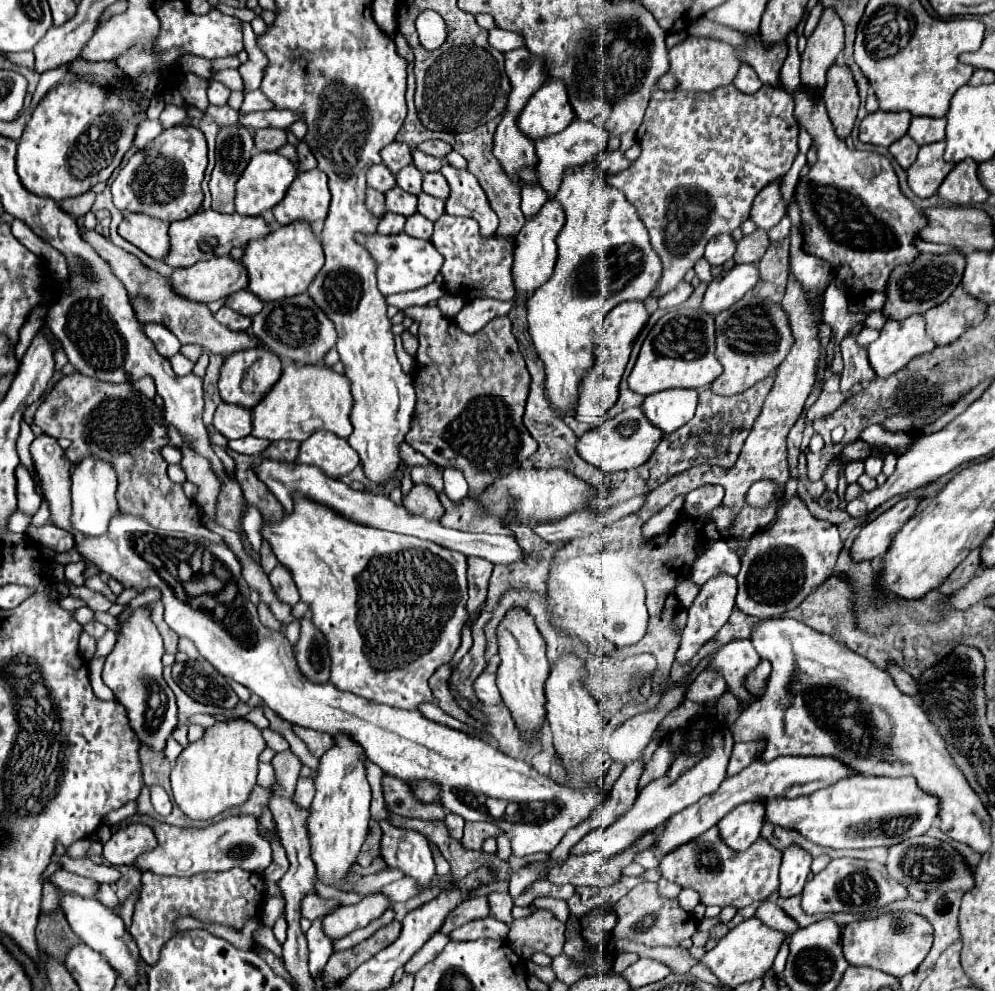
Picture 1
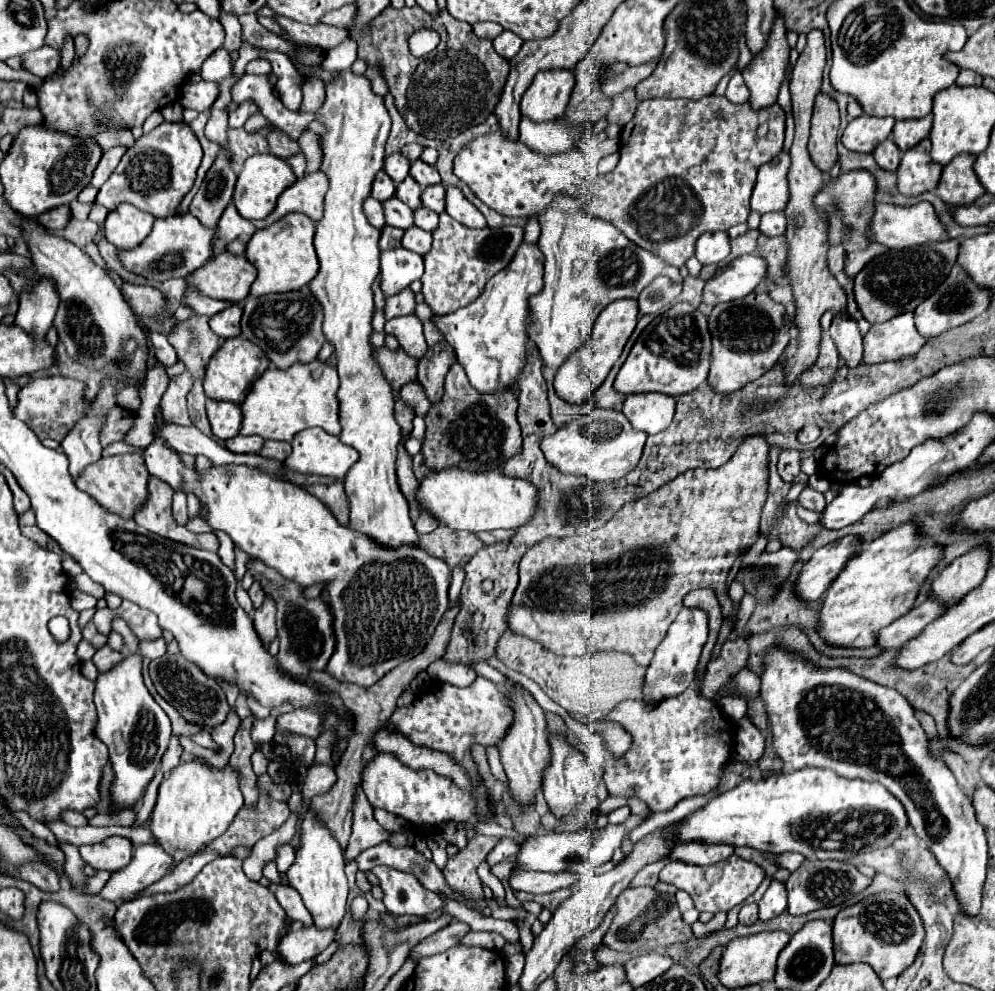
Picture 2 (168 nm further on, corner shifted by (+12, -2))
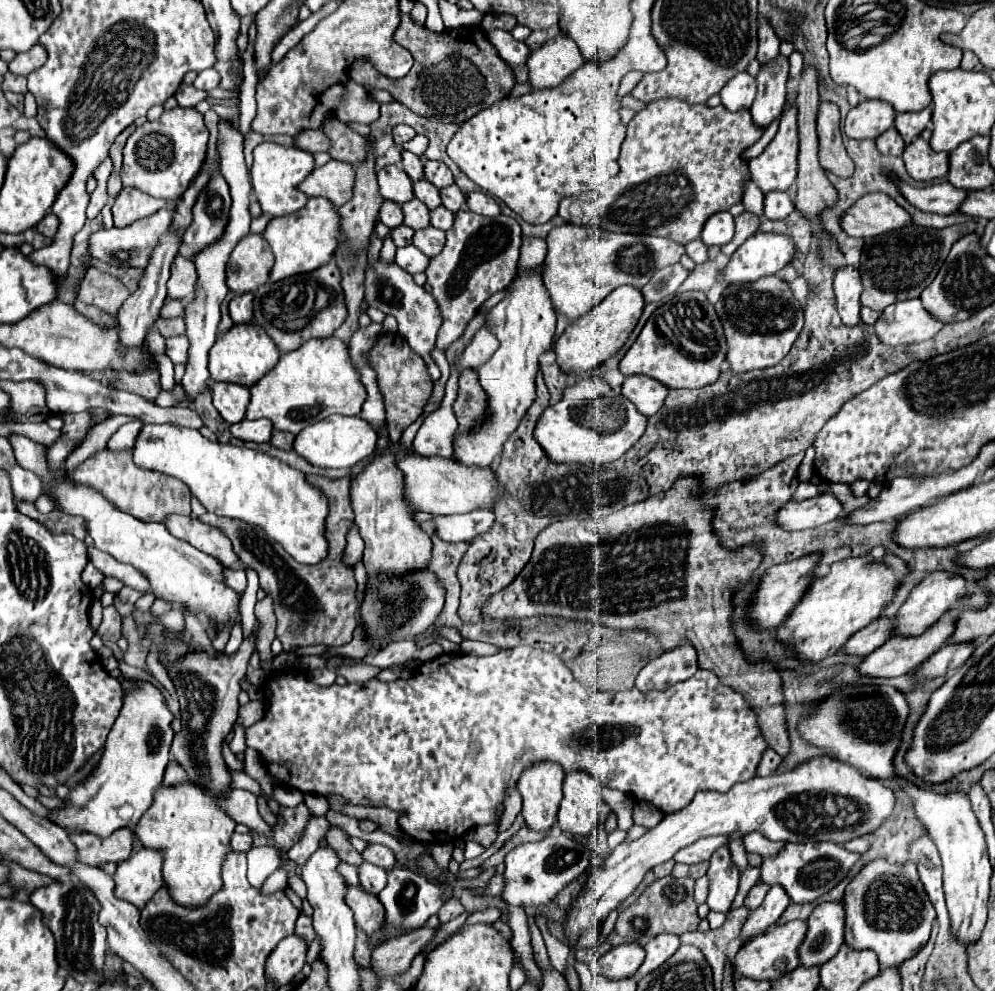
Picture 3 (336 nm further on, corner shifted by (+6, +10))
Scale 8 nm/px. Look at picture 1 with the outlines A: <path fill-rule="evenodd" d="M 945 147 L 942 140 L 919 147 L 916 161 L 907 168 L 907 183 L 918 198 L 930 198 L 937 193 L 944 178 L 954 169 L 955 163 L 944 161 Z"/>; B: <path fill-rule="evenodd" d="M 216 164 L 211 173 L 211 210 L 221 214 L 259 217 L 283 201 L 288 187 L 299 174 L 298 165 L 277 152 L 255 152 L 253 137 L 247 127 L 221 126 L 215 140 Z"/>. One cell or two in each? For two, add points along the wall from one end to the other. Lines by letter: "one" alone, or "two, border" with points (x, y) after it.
A: one
B: two, border (254, 151), (235, 183), (234, 208), (236, 212)

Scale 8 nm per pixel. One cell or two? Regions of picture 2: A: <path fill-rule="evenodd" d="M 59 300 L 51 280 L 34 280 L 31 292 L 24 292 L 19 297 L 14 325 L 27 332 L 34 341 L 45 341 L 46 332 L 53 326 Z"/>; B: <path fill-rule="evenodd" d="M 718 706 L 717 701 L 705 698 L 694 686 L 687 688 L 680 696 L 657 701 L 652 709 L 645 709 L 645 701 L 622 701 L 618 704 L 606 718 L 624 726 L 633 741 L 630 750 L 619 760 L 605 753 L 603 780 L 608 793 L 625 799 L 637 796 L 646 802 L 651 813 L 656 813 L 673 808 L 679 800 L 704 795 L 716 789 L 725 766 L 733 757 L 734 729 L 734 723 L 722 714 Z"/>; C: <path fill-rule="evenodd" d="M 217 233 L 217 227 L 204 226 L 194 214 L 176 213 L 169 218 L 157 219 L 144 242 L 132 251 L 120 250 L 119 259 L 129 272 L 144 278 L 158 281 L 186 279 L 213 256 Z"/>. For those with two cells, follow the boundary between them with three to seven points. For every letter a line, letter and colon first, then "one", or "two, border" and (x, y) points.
A: one
B: one
C: one

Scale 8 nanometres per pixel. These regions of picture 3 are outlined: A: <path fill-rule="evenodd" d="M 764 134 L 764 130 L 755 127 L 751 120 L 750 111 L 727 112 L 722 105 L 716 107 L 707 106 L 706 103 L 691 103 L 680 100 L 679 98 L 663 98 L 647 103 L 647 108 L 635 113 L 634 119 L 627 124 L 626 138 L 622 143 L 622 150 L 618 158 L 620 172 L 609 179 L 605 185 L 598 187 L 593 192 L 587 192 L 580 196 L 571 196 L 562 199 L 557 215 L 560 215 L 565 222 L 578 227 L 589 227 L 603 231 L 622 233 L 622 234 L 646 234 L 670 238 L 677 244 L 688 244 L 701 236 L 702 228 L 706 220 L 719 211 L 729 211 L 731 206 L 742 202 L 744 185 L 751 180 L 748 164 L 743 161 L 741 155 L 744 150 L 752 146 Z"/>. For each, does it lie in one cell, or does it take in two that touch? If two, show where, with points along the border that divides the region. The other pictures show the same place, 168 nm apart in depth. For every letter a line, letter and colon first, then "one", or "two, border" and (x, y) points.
A: one

